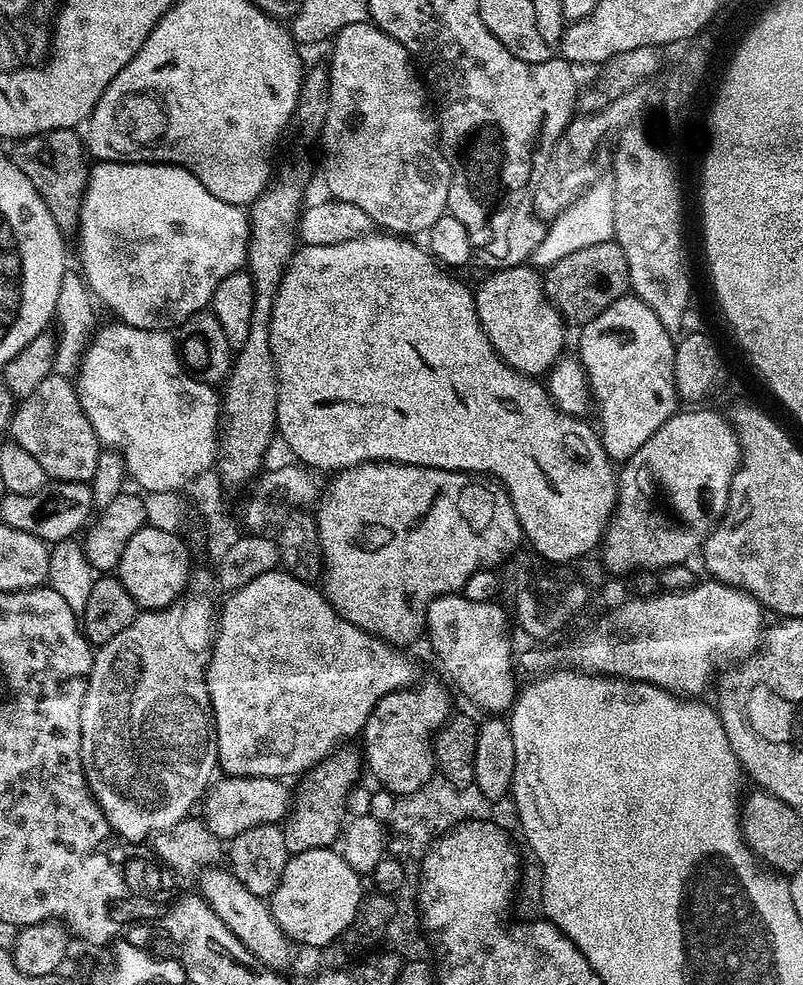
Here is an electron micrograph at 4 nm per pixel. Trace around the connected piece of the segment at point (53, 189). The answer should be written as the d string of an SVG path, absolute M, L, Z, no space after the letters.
M71 128L39 132L19 141L15 145L14 153L14 159L22 174L30 178L30 186L38 190L42 202L46 202L46 210L50 210L50 218L54 218L58 230L65 234L75 233L80 227L82 198L90 171L90 157L85 141L81 137L79 140L76 135Z

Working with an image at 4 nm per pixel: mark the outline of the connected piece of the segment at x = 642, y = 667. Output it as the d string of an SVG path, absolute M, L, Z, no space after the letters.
M708 578L705 581L705 584L703 582L693 584L685 592L661 590L655 597L628 598L624 608L610 609L608 616L602 617L600 624L593 626L592 632L584 632L577 640L570 641L568 649L532 646L536 648L530 649L528 653L522 653L521 656L519 653L519 671L548 674L567 665L569 669L578 672L591 672L598 676L617 676L619 680L646 682L685 698L703 697L705 695L703 692L708 687L708 691L713 687L721 670L746 660L757 652L766 631L766 623L763 622L764 616L766 617L765 609L760 607L760 603L754 600L749 592L723 584L721 580Z

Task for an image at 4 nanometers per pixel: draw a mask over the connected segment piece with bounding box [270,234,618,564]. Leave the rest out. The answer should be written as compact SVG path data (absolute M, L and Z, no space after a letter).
M369 234L362 238L354 238L350 242L338 242L338 246L310 246L305 244L297 247L288 268L285 270L281 285L278 286L277 298L274 300L273 316L270 318L270 346L274 354L274 362L276 363L276 431L279 439L284 439L284 444L293 452L295 459L301 465L307 466L309 469L317 470L321 468L327 474L335 474L343 472L345 468L353 468L359 464L369 462L391 462L394 464L413 464L414 466L426 466L427 468L441 468L442 470L450 470L451 472L471 472L473 474L483 474L496 483L502 485L506 490L506 494L510 498L510 502L514 506L514 514L518 514L518 522L524 531L524 540L527 543L532 543L531 551L537 556L541 556L549 564L567 564L569 562L579 561L581 558L587 557L588 552L592 547L599 545L604 538L604 532L608 529L608 523L612 521L612 512L616 508L616 486L618 483L617 473L614 471L613 461L609 460L606 450L602 446L597 429L592 428L587 423L587 419L579 416L571 416L560 411L559 406L552 401L552 395L548 393L547 387L539 379L522 374L518 370L514 370L506 361L499 356L494 350L494 346L490 346L490 338L486 338L486 334L482 330L482 326L478 322L478 314L476 313L476 297L471 287L460 281L455 280L452 276L447 276L445 269L423 247L420 248L411 239L405 238L400 234Z

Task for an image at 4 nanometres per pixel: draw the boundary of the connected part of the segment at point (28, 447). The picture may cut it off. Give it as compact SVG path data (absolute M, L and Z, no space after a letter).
M55 374L42 378L38 388L19 401L12 413L10 436L17 446L26 450L26 454L38 458L42 470L46 470L53 481L91 481L102 450L94 426L90 426L90 418L86 418L82 410L75 383L68 376Z

